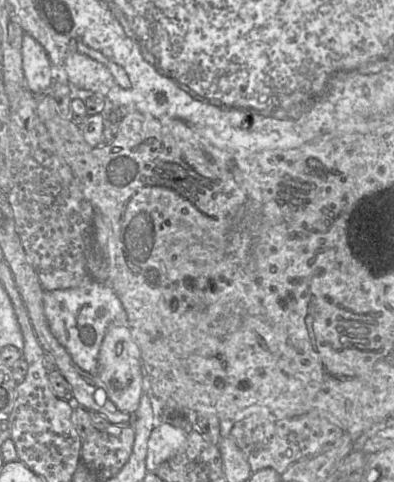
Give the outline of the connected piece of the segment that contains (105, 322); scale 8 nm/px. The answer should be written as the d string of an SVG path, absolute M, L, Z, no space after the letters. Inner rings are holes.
M88 280L68 289L43 291L43 307L51 333L84 371L95 375L98 355L106 332L111 326L128 326L121 300L107 283Z

